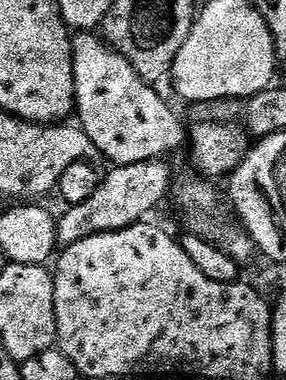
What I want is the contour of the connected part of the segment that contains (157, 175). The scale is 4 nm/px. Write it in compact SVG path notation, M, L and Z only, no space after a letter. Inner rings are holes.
M163 160L154 162L138 162L128 166L112 165L108 174L99 179L97 192L89 196L89 200L81 200L81 204L67 206L64 214L58 215L55 232L56 243L66 248L85 240L89 236L97 236L114 230L124 230L135 226L148 217L147 213L161 205L169 194L169 183L173 173Z

